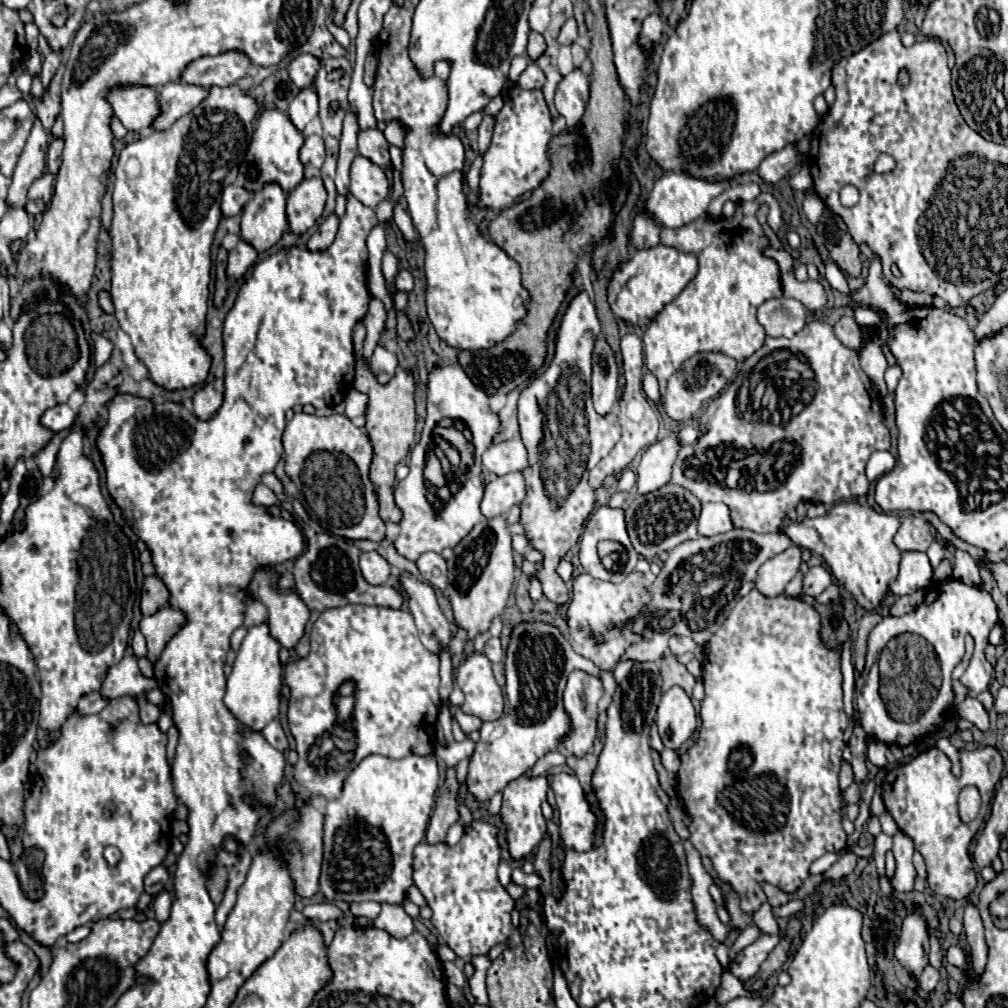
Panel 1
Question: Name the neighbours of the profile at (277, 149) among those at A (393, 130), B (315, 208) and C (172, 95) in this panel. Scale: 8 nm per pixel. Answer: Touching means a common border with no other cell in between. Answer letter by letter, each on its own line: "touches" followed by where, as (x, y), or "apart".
A: apart
B: touches (297, 185)
C: apart

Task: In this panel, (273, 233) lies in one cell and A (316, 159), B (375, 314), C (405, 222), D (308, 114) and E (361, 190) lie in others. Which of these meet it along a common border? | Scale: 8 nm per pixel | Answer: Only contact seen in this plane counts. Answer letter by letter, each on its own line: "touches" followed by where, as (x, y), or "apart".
A: apart
B: apart
C: apart
D: apart
E: apart

